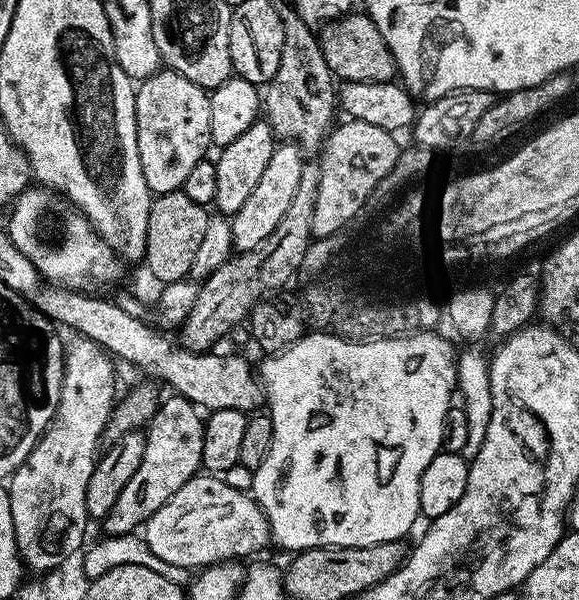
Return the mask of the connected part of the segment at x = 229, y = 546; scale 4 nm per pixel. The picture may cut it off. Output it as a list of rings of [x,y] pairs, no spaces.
[[[199,473],[193,475],[156,513],[152,513],[150,520],[144,525],[144,538],[148,549],[160,561],[168,561],[169,564],[180,565],[191,569],[211,567],[214,563],[245,560],[245,555],[254,555],[262,551],[266,546],[271,546],[270,526],[266,515],[260,509],[260,505],[254,500],[253,494],[232,489],[225,478],[214,473]]]

